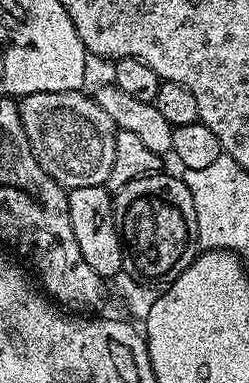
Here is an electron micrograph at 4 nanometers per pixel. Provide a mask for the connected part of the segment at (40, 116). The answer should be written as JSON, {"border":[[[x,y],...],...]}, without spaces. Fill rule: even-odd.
{"border":[[[84,91],[75,93],[31,93],[19,98],[20,118],[25,128],[26,139],[30,143],[34,159],[57,184],[65,190],[78,187],[107,186],[110,167],[114,167],[114,139],[116,124],[98,107],[98,103]]]}

